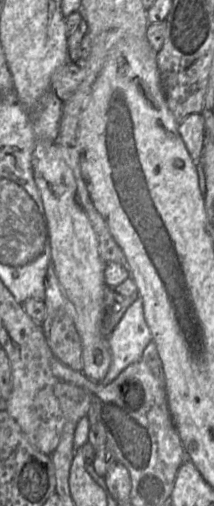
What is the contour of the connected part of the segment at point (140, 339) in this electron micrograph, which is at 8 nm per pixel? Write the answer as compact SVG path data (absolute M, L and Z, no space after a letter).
M139 296L108 337L112 360L107 375L100 383L108 385L127 366L139 361L151 341L152 335L145 321L143 302Z

